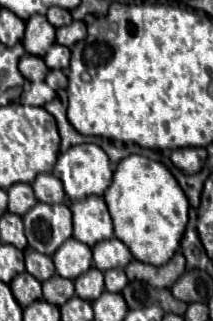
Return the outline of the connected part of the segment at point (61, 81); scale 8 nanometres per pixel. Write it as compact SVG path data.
M51 69L45 82L49 87L55 90L59 88L65 89L68 86L68 79L66 75L59 69Z

